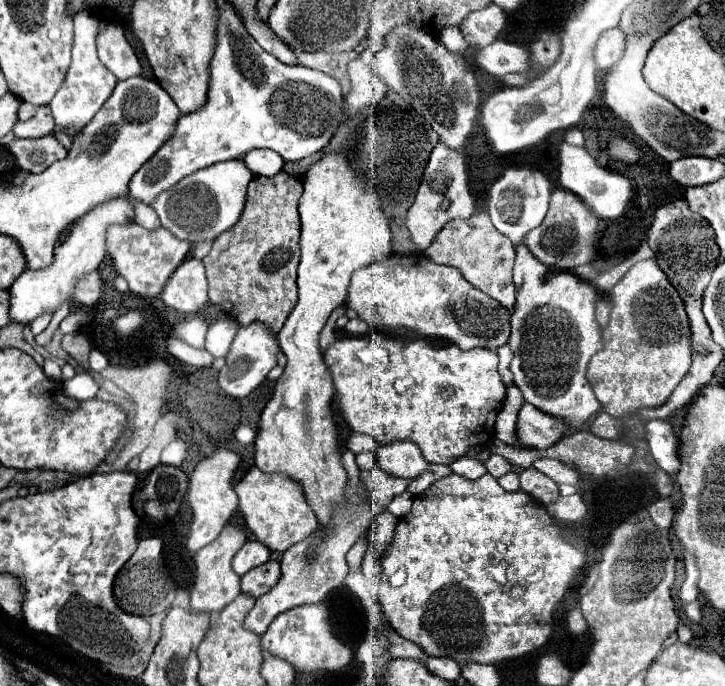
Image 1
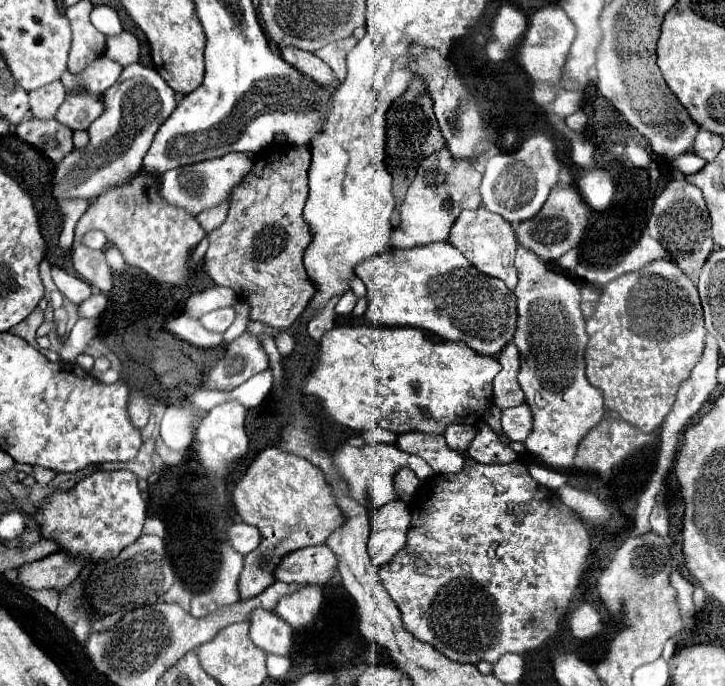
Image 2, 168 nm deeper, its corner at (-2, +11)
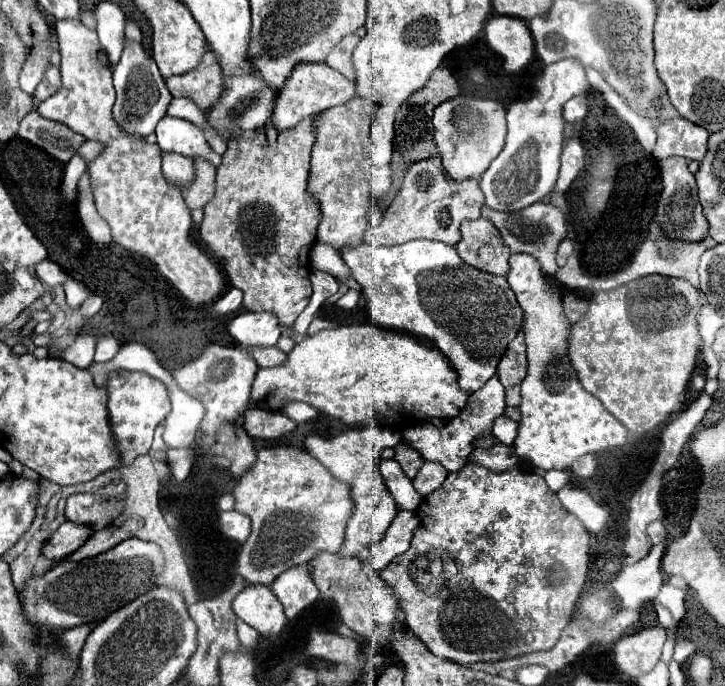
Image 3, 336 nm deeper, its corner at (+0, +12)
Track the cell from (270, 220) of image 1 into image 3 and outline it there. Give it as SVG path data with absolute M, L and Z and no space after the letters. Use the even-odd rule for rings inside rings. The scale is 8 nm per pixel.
M313 114L313 116L307 116L305 120L301 120L297 126L289 128L289 130L277 130L271 122L273 116L267 118L267 122L259 128L255 128L253 132L243 132L241 136L235 136L233 140L227 142L227 150L223 154L223 160L221 164L217 166L217 178L215 178L215 194L213 198L207 202L207 208L203 208L203 222L201 222L201 240L207 244L209 252L213 254L213 258L221 264L223 272L227 274L229 282L243 290L243 306L251 312L273 312L277 318L279 318L279 324L281 326L293 326L295 318L305 310L305 306L309 304L309 298L311 298L311 280L309 280L309 274L311 274L311 266L309 266L309 250L313 248L313 242L317 238L317 226L319 226L319 220L321 220L321 210L319 210L319 204L317 200L309 194L307 190L307 184L309 184L309 168L311 168L311 148L315 144L315 120L317 120L319 114Z

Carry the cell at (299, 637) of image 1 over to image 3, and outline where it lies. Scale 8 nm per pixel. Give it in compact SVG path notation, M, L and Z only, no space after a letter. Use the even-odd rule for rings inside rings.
M299 564L281 572L271 584L271 588L275 596L279 596L279 602L283 604L285 616L289 620L319 598L319 590L313 584L309 564Z

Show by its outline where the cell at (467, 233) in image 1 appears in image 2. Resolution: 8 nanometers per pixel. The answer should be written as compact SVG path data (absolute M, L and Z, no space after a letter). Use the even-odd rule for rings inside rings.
M483 205L479 209L463 211L455 219L447 241L453 247L457 247L481 273L505 281L505 285L511 291L515 291L517 271L513 265L513 259L515 259L515 249L517 249L517 235L513 231L513 227L503 217L497 217L497 213L491 213Z

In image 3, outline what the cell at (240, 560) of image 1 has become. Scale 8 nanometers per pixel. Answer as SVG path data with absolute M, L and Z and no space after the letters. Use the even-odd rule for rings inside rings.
M237 510L221 512L219 514L219 530L227 538L243 544L245 538L249 536L249 532L251 532L251 520L249 520L249 516L245 516L245 514L237 512Z

